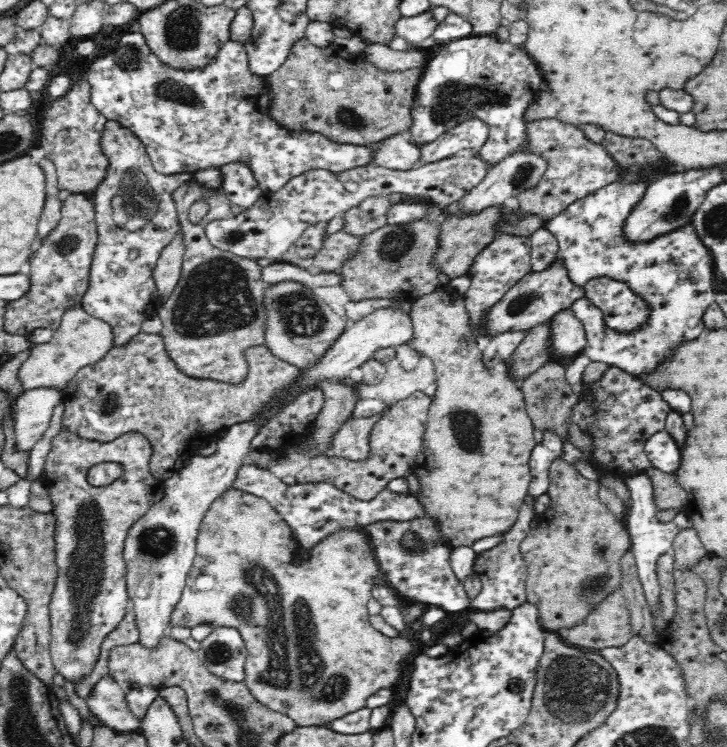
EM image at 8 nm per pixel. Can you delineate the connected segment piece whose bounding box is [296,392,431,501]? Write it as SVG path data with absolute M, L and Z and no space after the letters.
M415 392L412 396L393 403L370 430L369 453L365 459L350 460L328 452L314 455L306 468L297 474L296 483L330 483L358 500L367 501L374 498L387 487L390 480L407 477L412 472L422 446L430 401L430 396Z

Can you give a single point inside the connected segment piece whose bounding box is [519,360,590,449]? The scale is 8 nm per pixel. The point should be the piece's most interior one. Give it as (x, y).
(548, 397)

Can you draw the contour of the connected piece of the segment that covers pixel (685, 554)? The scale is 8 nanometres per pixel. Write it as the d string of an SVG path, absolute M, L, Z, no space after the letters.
M682 527L673 540L675 561L679 569L689 570L696 561L704 558L709 553L704 548L698 531L692 527Z

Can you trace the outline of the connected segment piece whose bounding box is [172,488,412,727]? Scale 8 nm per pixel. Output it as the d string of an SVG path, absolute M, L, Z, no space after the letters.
M232 488L223 492L206 512L197 536L195 544L195 557L186 586L180 602L172 613L173 626L192 629L200 624L208 624L214 629L234 628L242 637L246 647L245 680L250 692L262 704L268 706L274 712L289 716L297 727L312 727L334 722L346 714L356 712L360 708L366 708L369 696L376 693L379 688L390 689L395 686L400 676L400 664L410 656L412 644L406 636L398 638L386 638L379 630L376 630L369 621L366 604L372 598L372 587L380 582L382 577L378 569L373 549L369 540L358 528L346 528L340 532L334 532L332 536L326 536L320 543L308 549L308 560L305 562L292 563L289 556L294 548L289 524L280 516L280 513L272 508L263 498L254 496L248 492L234 490Z

